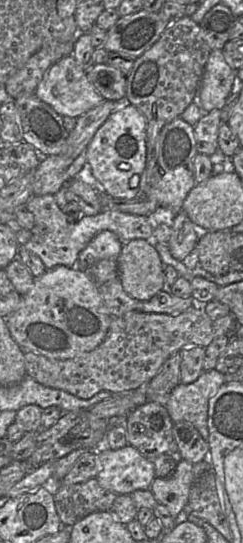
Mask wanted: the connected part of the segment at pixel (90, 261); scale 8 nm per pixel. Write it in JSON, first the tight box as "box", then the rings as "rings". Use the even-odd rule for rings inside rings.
{"box":[76,231,123,271],"rings":[[[101,231],[79,253],[76,267],[82,271],[86,271],[102,259],[117,261],[122,246],[123,243],[114,232]]]}

